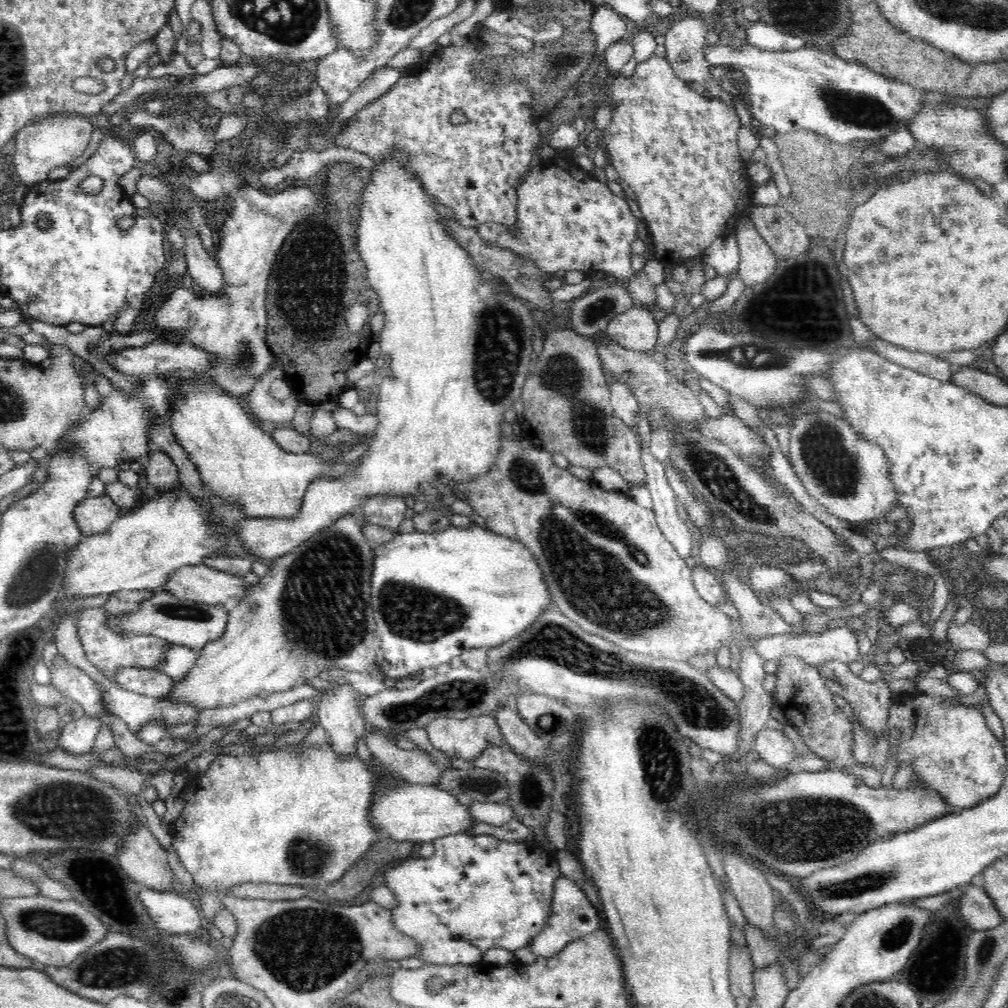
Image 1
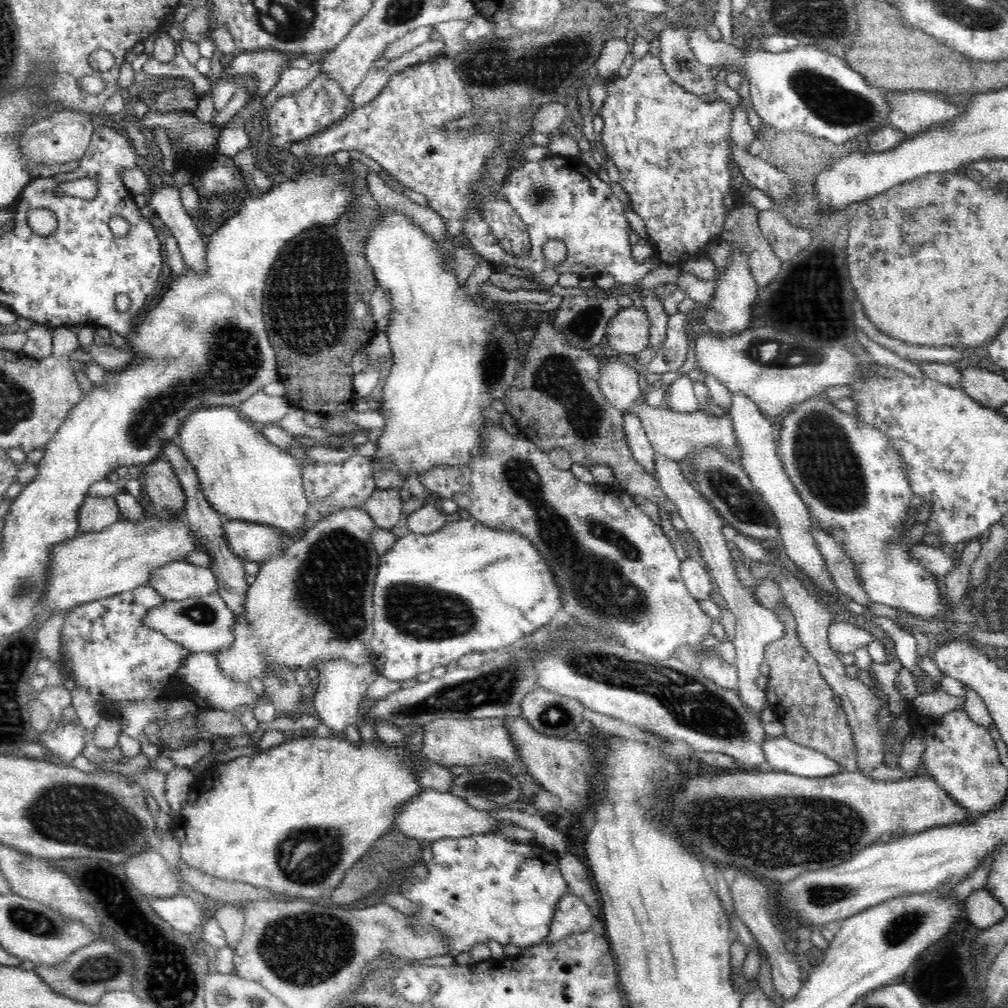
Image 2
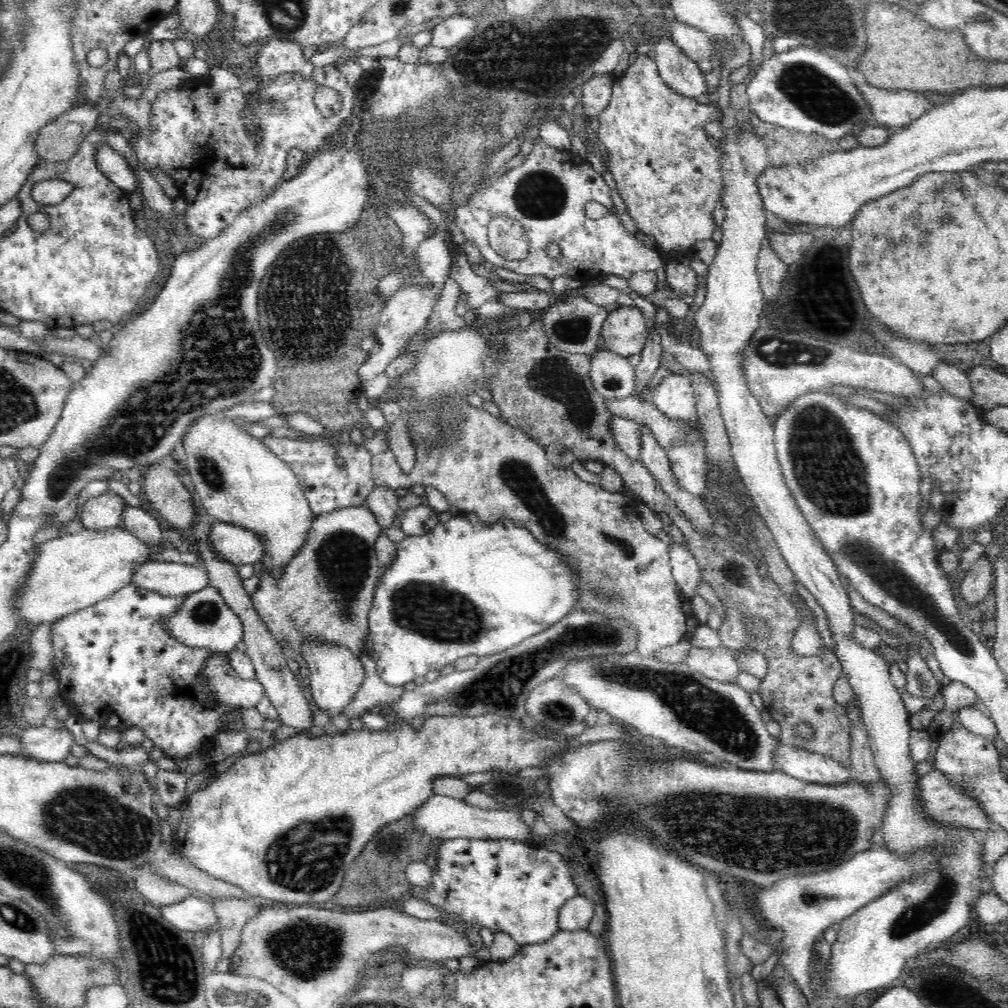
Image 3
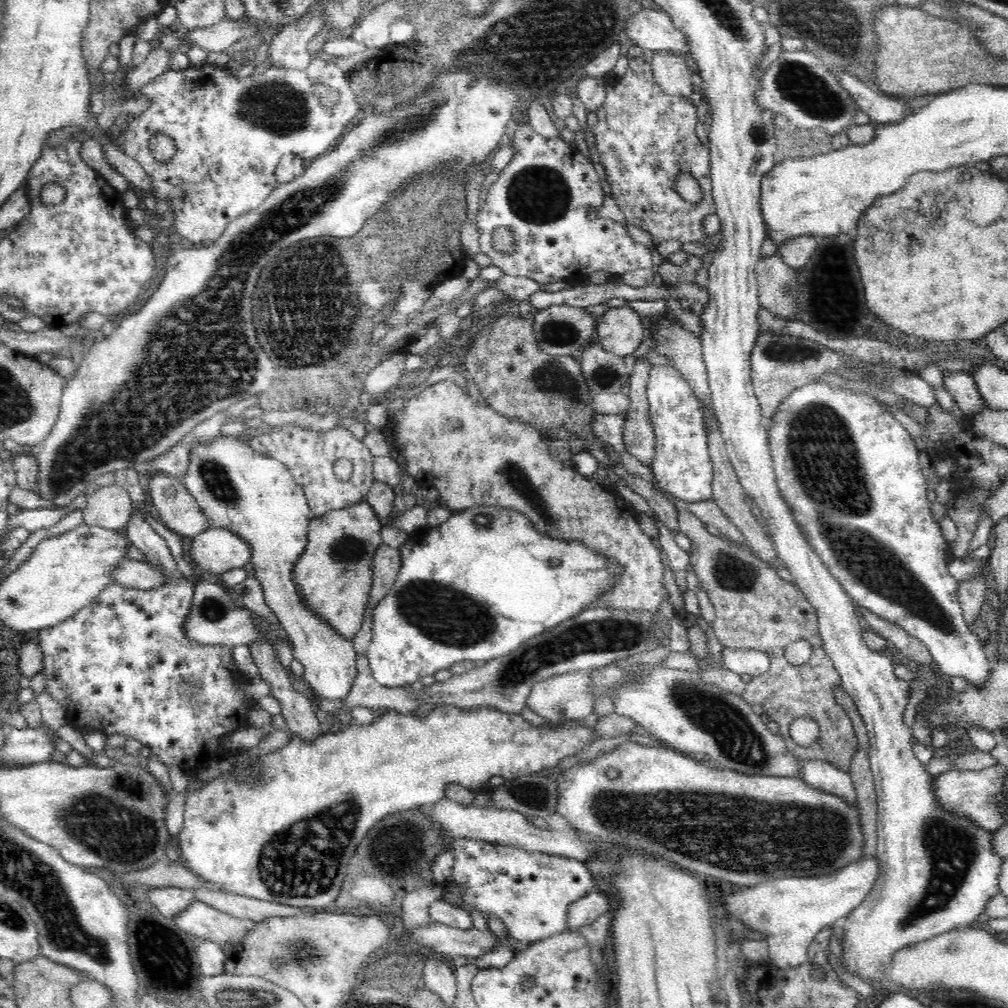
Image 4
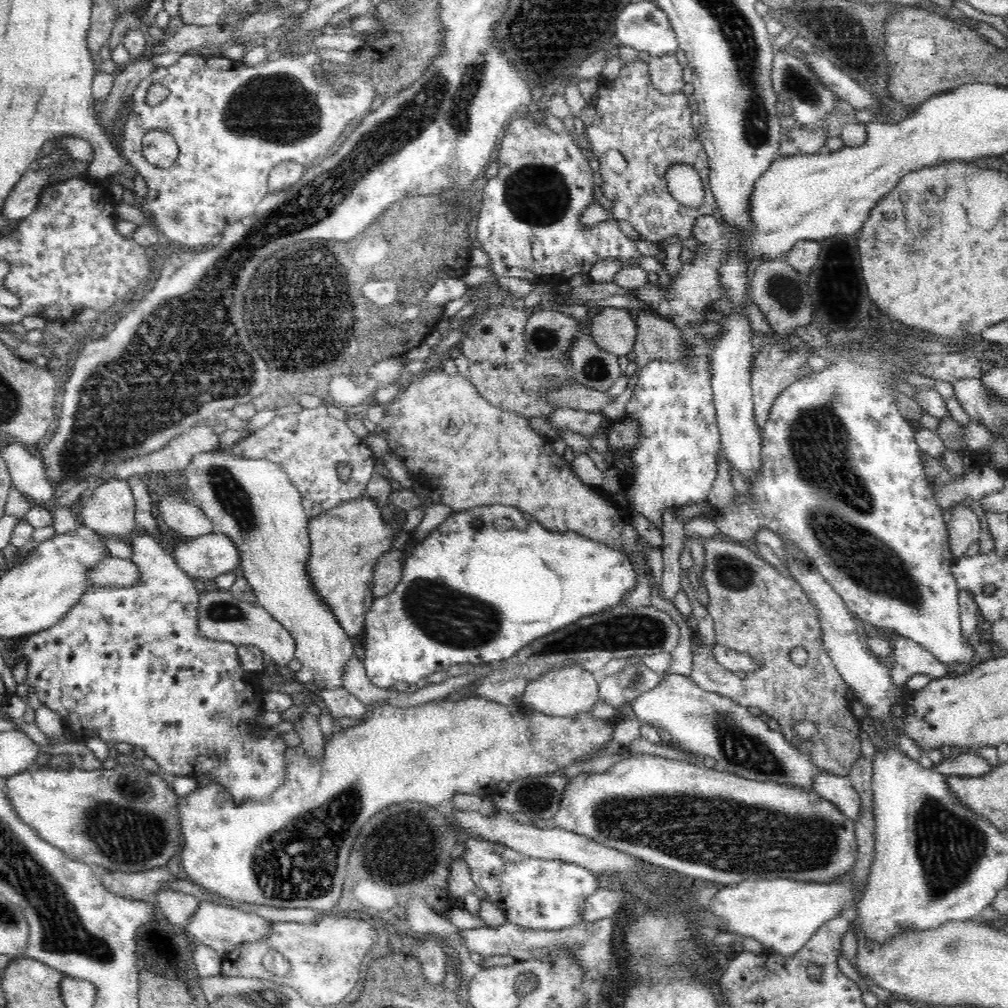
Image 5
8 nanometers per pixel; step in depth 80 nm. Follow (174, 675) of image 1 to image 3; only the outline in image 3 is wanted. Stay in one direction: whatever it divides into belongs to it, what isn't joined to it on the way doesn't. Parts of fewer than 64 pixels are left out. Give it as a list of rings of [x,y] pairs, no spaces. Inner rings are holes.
[[[215,652],[204,663],[199,682],[217,696],[222,704],[227,704],[234,711],[254,708],[265,697],[262,683],[256,678],[244,680],[230,664],[229,653]]]

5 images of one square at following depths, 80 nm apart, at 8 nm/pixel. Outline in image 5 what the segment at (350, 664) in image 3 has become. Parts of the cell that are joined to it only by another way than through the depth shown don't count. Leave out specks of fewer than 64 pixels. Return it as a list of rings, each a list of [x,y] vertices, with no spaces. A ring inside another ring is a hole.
[[[217,447],[214,450],[206,451],[205,453],[196,453],[192,457],[191,463],[185,470],[185,477],[187,484],[187,490],[191,492],[191,495],[197,499],[201,509],[205,512],[206,517],[212,522],[213,531],[215,533],[224,533],[227,537],[230,537],[236,547],[238,547],[238,553],[240,553],[240,568],[244,579],[248,580],[250,587],[254,589],[254,595],[256,595],[256,601],[258,604],[265,608],[292,636],[296,643],[295,657],[301,662],[301,669],[295,672],[295,680],[297,682],[320,684],[326,690],[334,690],[334,688],[340,688],[344,684],[344,666],[346,662],[352,658],[354,654],[354,646],[349,634],[340,626],[340,623],[336,620],[333,612],[325,605],[325,602],[321,599],[321,596],[315,592],[313,584],[310,582],[307,573],[307,560],[310,554],[310,539],[309,539],[309,520],[306,515],[304,507],[302,506],[302,495],[300,491],[294,486],[294,483],[290,481],[286,471],[280,467],[280,465],[266,459],[250,459],[244,458],[238,455],[232,455],[230,451]]]

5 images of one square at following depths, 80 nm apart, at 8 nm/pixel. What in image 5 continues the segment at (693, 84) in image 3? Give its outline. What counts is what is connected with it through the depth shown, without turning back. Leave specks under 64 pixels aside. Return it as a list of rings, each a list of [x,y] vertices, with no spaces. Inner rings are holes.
[[[675,53],[651,56],[649,73],[654,87],[664,94],[682,93],[686,86],[684,67]]]

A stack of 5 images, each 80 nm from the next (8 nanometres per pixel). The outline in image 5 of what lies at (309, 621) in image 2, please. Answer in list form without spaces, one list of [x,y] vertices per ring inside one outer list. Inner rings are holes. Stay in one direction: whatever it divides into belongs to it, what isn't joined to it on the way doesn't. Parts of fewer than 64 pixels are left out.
[[[362,496],[356,500],[346,500],[309,520],[311,541],[307,573],[310,582],[350,637],[355,637],[365,628],[365,614],[374,600],[374,565],[382,553],[394,548],[394,536],[402,531],[406,513],[402,511],[394,522],[385,524],[376,501]]]

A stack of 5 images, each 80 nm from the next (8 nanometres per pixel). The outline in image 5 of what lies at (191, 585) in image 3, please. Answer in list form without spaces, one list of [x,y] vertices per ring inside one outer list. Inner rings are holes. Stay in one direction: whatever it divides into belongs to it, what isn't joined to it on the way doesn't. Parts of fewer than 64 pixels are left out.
[[[111,556],[103,562],[98,562],[92,568],[92,574],[88,576],[88,581],[92,586],[126,588],[140,582],[140,571],[138,571],[138,565],[134,565],[132,559]]]

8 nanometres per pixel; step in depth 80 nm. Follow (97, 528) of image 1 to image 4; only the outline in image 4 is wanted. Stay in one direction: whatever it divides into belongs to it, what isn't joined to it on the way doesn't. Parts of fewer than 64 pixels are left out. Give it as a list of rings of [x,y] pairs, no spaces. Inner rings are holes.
[[[115,483],[102,486],[89,492],[86,497],[87,505],[82,511],[87,526],[120,530],[130,524],[134,508],[126,486]]]

